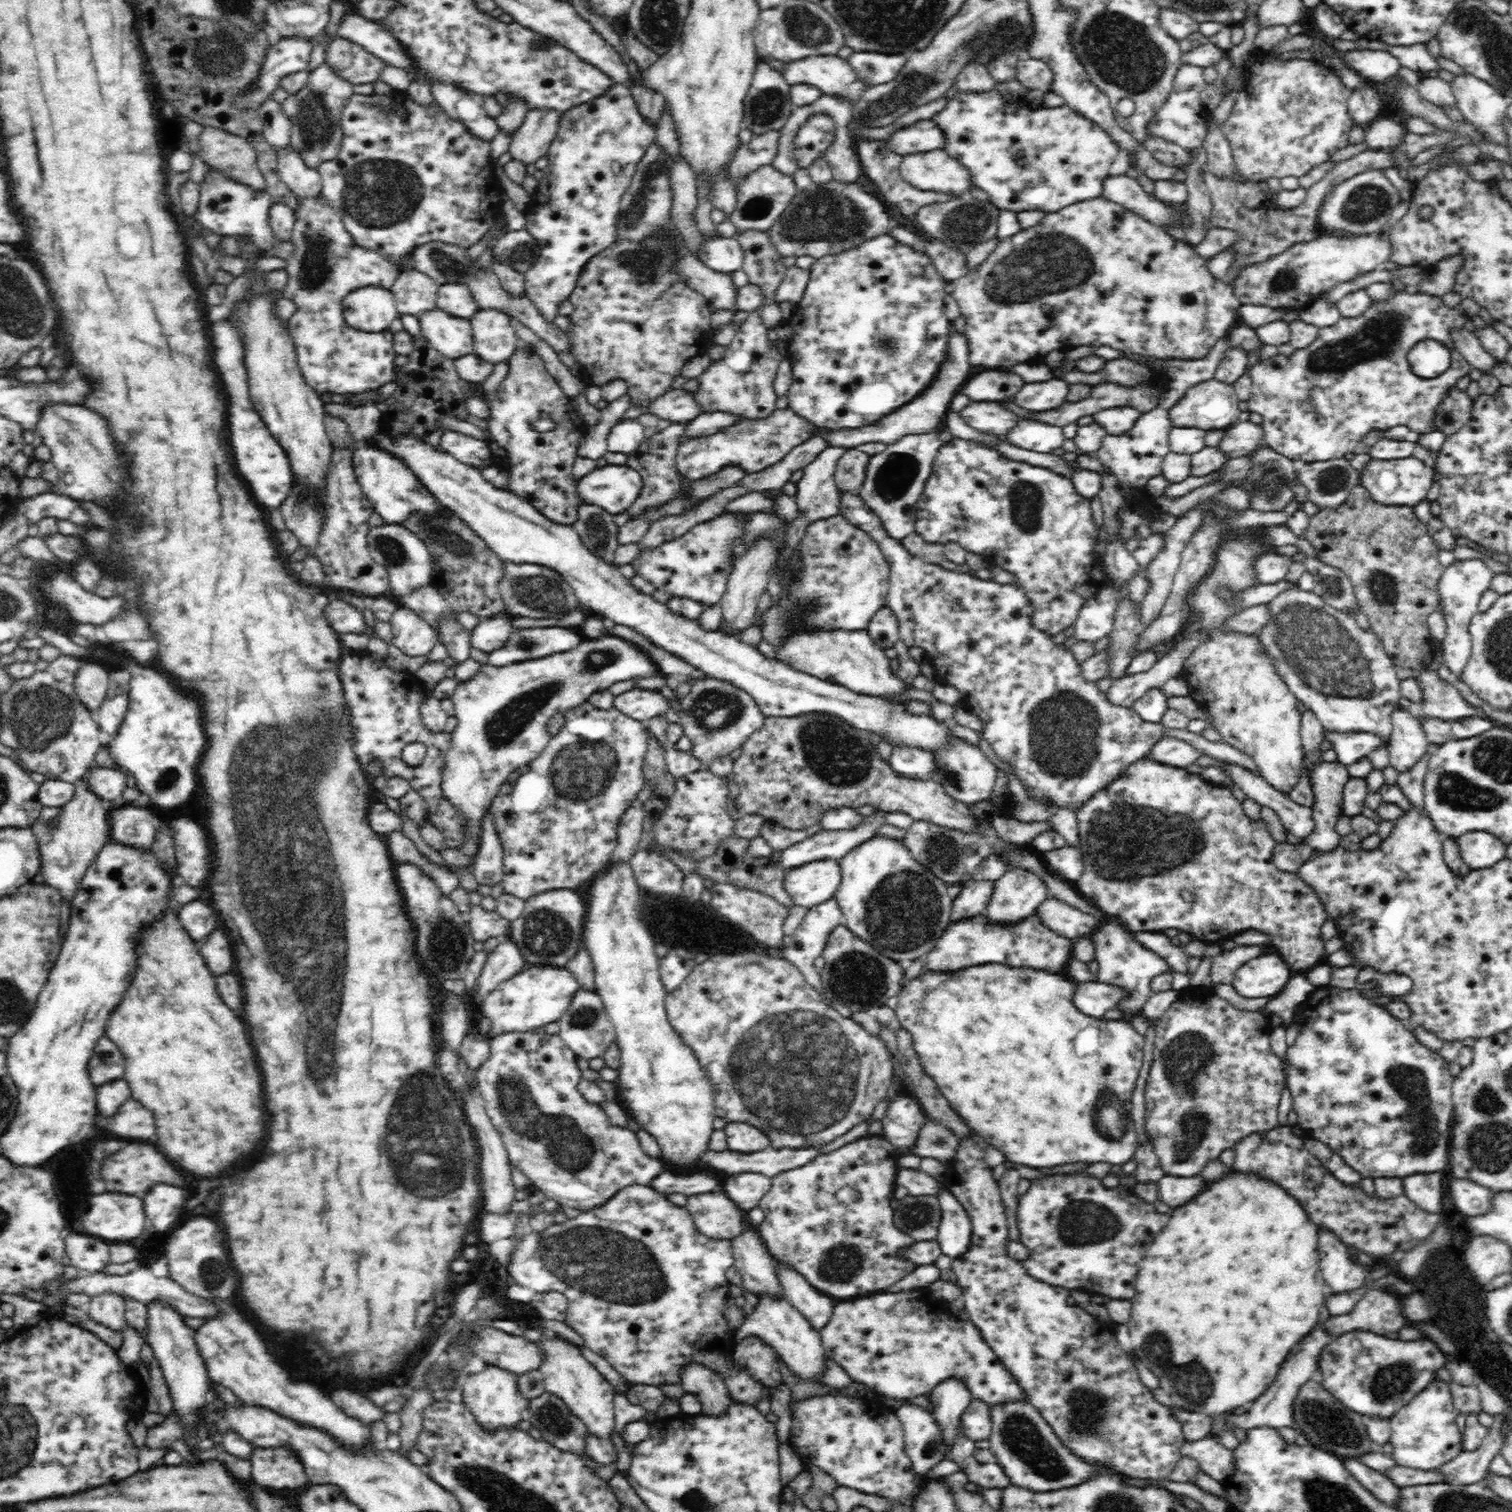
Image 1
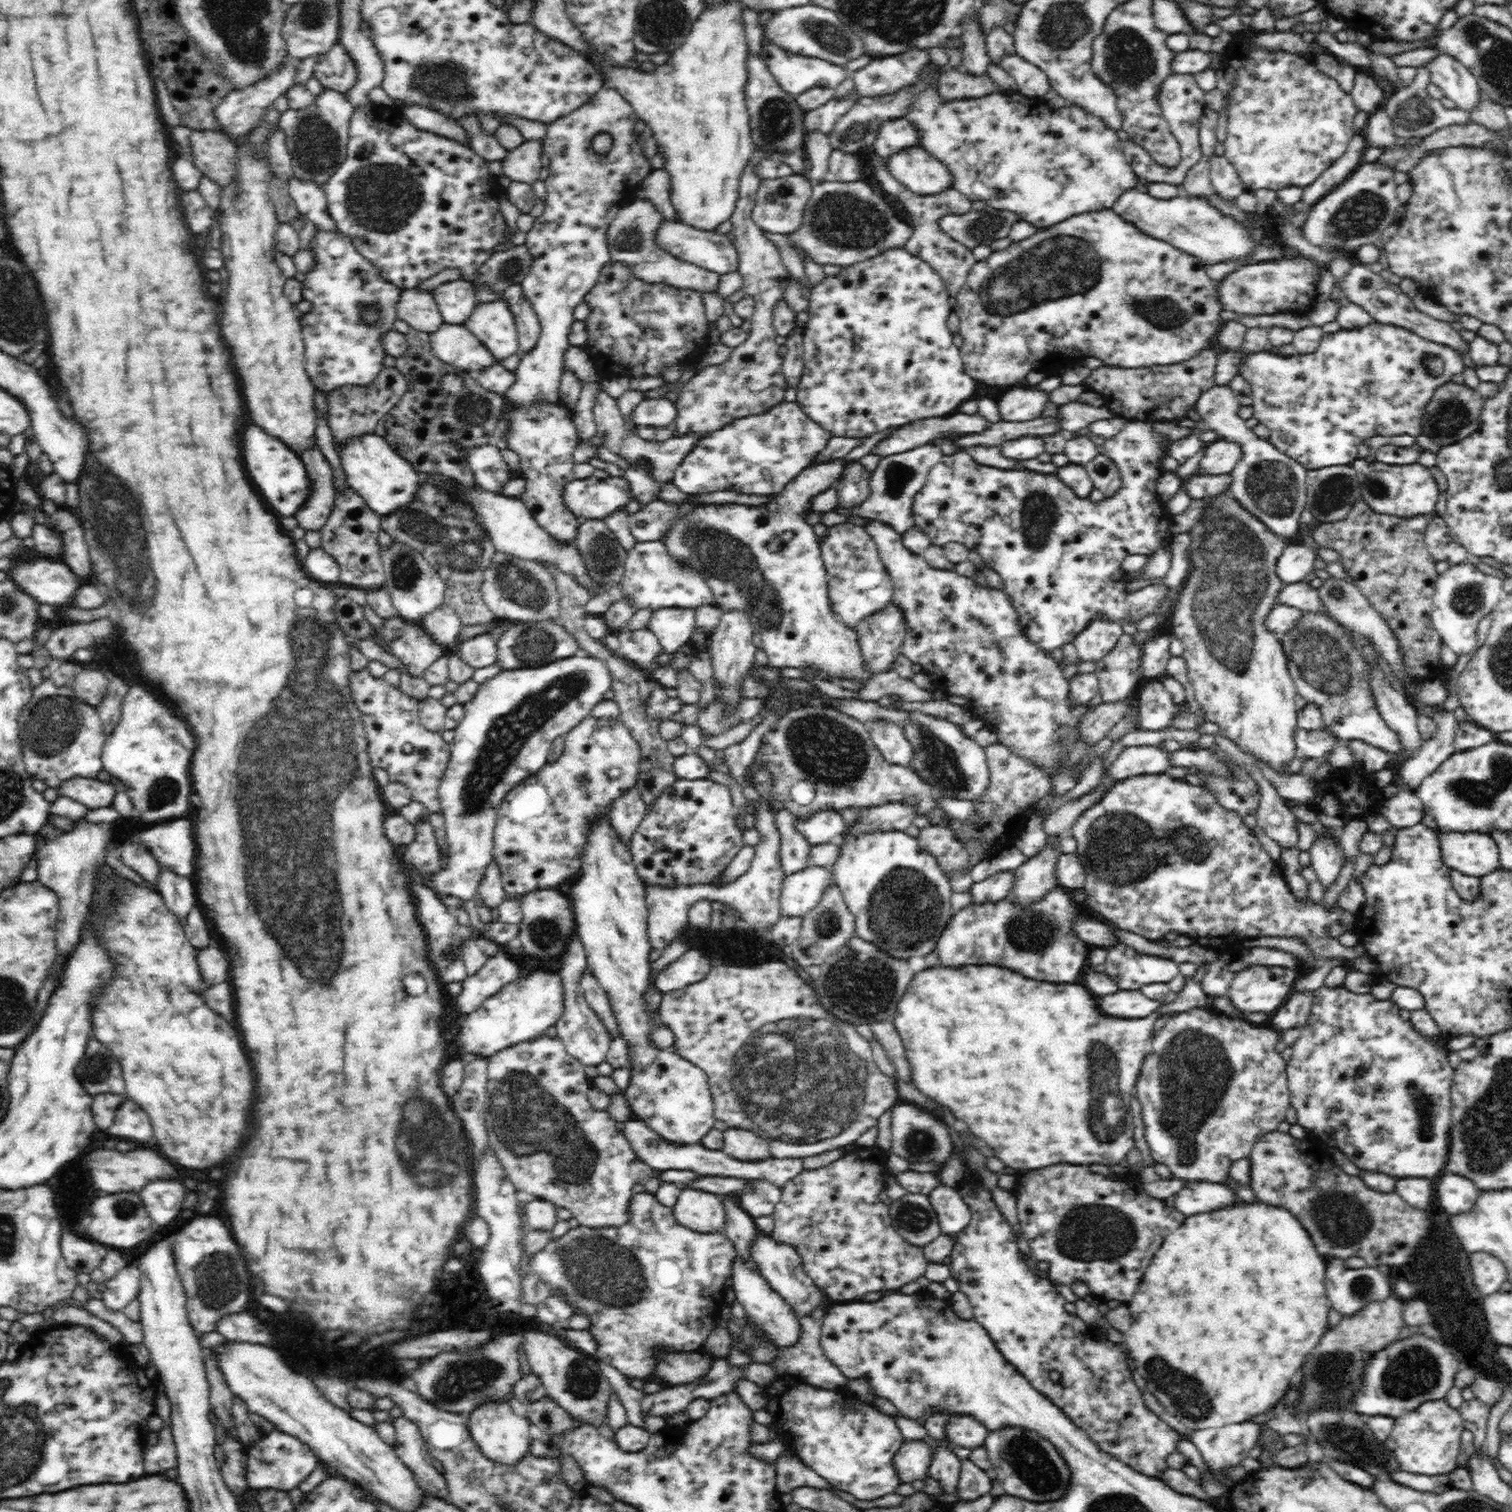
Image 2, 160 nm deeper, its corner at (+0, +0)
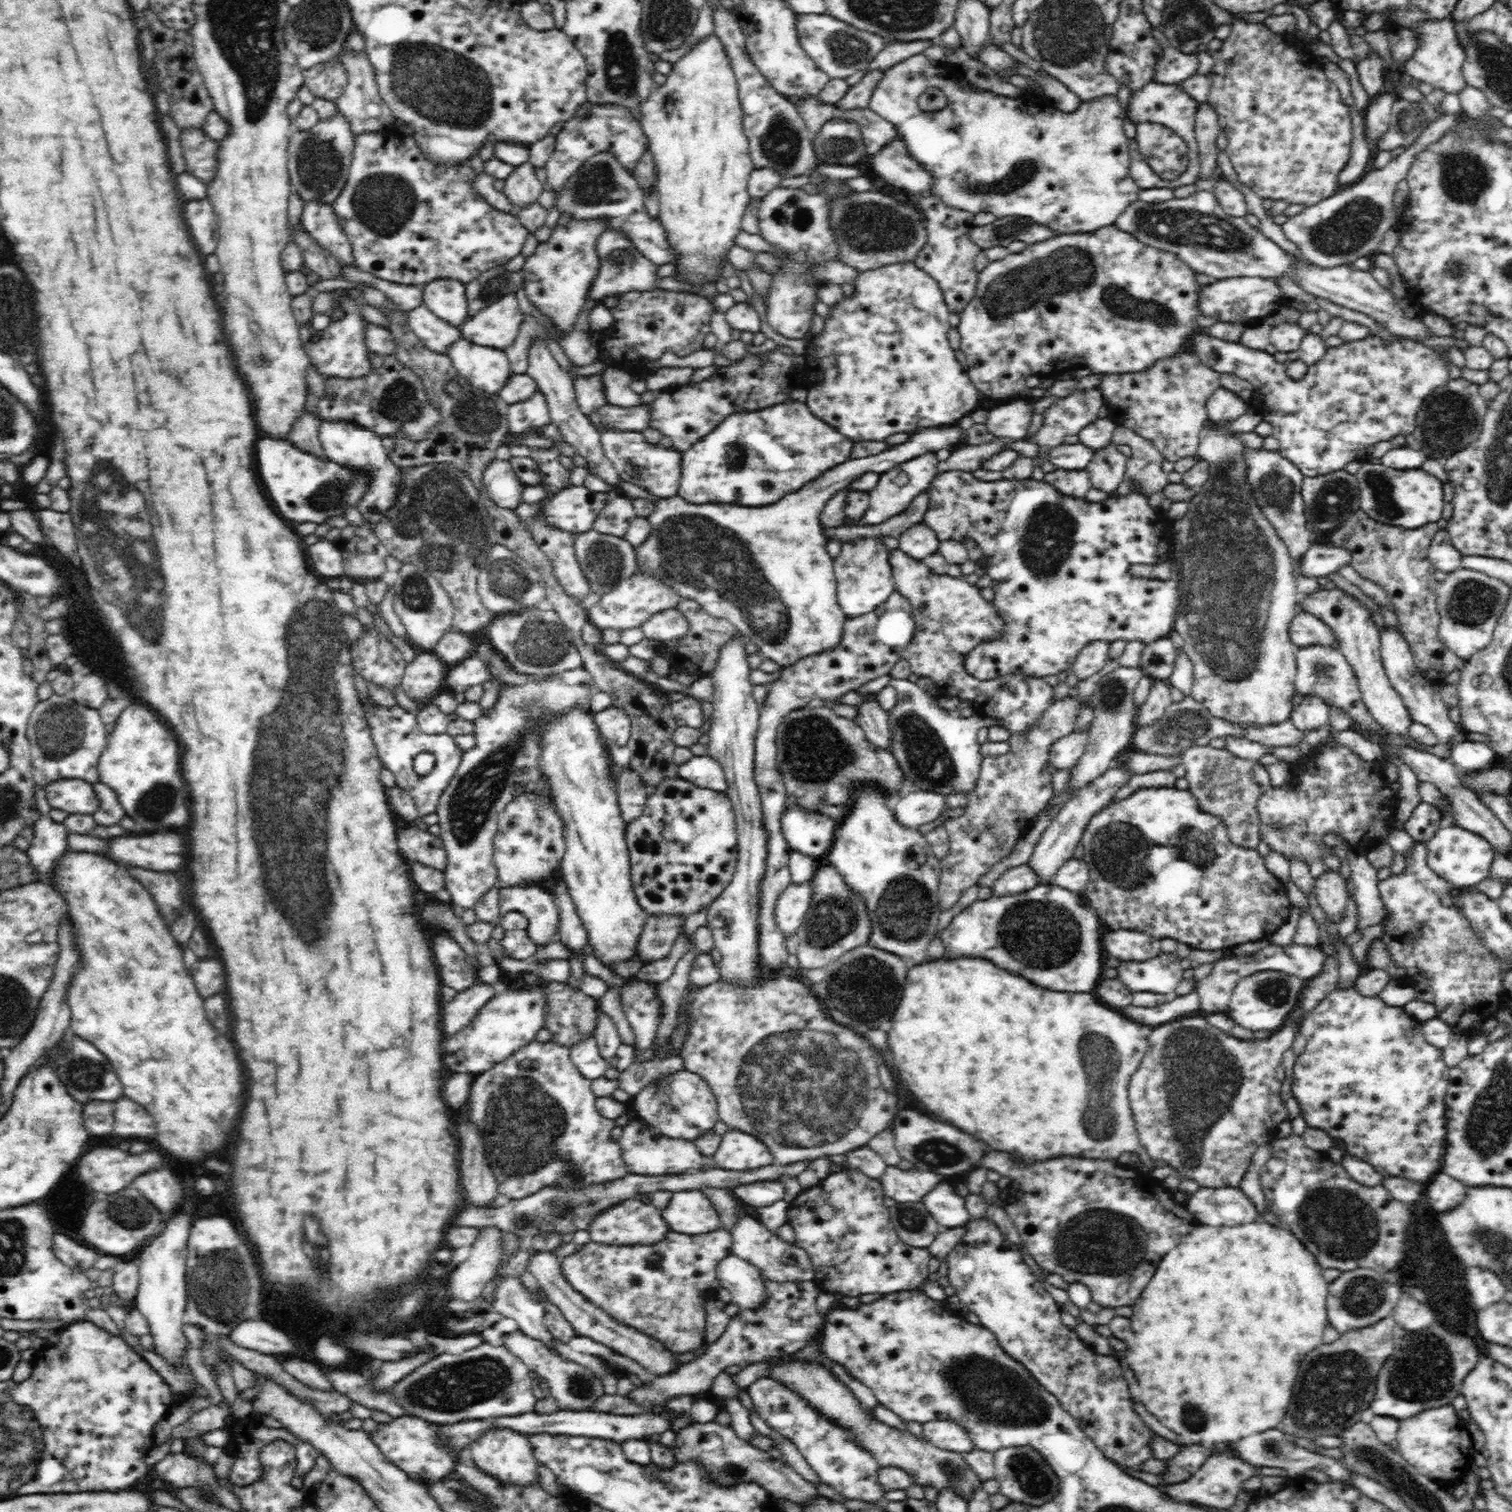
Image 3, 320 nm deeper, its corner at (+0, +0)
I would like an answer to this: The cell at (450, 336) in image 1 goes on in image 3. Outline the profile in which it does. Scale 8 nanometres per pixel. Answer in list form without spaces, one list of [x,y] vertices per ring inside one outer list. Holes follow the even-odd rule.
[[[463,337],[453,343],[446,354],[462,378],[492,395],[499,396],[513,374],[504,350],[478,346]]]

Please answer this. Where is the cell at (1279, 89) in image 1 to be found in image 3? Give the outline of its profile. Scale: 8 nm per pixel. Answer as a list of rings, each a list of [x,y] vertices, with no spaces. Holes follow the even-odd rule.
[[[1232,13],[1231,31],[1218,52],[1210,52],[1214,60],[1208,76],[1211,86],[1206,101],[1217,112],[1219,127],[1229,142],[1227,155],[1239,181],[1262,200],[1288,201],[1288,205],[1314,206],[1340,190],[1338,175],[1348,164],[1352,148],[1350,107],[1327,77],[1316,68],[1313,55],[1292,48],[1282,33],[1272,32],[1264,22],[1245,21]]]

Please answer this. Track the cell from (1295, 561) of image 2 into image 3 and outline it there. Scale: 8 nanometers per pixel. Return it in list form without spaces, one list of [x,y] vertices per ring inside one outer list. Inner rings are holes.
[[[1317,542],[1310,545],[1300,561],[1299,572],[1320,578],[1338,574],[1343,567],[1351,566],[1352,554],[1348,549],[1329,543]]]

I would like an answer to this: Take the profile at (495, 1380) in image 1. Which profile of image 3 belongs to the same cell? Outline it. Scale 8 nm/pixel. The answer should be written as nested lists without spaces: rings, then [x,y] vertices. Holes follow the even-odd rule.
[[[489,1428],[468,1446],[468,1449],[476,1466],[501,1483],[520,1484],[525,1487],[539,1478],[539,1464],[531,1447],[530,1436],[520,1434],[519,1431],[513,1431],[511,1428]]]

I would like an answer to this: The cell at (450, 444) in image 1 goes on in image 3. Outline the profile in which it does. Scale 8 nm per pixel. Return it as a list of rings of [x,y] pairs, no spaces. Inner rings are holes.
[[[494,459],[489,463],[483,474],[483,485],[499,507],[514,511],[523,502],[525,486],[508,461]]]

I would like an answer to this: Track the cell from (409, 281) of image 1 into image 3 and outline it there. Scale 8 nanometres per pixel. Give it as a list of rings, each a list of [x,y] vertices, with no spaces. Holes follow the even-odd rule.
[[[420,306],[408,312],[408,325],[415,336],[430,352],[448,356],[446,352],[453,343],[462,338],[460,327],[437,318],[427,307]]]

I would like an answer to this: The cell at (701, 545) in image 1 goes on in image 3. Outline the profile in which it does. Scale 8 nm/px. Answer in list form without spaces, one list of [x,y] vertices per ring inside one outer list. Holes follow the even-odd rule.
[[[635,572],[630,578],[620,581],[611,591],[603,594],[601,599],[587,610],[587,622],[602,631],[612,628],[621,634],[631,628],[640,628],[653,614],[676,609],[681,601],[672,587],[658,583],[652,575],[638,575]]]

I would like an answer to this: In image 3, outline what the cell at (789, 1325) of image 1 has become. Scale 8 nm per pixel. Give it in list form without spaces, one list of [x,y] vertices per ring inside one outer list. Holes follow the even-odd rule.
[[[730,1254],[716,1268],[719,1285],[730,1291],[731,1301],[740,1309],[757,1310],[765,1300],[760,1270]]]

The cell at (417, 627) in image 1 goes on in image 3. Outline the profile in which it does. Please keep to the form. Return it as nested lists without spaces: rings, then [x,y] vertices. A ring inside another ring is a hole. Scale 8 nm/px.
[[[422,652],[412,664],[405,666],[401,688],[406,696],[418,704],[430,703],[434,696],[445,690],[447,673],[443,659],[438,660],[430,652]]]

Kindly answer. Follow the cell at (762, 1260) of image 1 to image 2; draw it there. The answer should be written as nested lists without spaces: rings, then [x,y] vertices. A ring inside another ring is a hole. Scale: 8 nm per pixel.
[[[721,1195],[719,1199],[724,1207],[724,1234],[736,1248],[737,1255],[744,1258],[744,1261],[751,1261],[749,1247],[760,1231],[754,1218],[741,1207],[737,1198]]]

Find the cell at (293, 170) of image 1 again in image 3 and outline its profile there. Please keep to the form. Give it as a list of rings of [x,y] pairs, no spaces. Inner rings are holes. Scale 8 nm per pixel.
[[[318,200],[305,203],[301,211],[301,224],[341,265],[358,267],[353,257],[351,242],[332,206]]]

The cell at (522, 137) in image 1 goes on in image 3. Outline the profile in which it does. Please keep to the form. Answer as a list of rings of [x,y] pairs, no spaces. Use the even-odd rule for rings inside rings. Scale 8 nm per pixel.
[[[521,163],[513,167],[512,174],[500,184],[506,199],[514,206],[518,214],[523,208],[538,202],[540,194],[546,189],[534,173],[535,166],[531,163]]]

